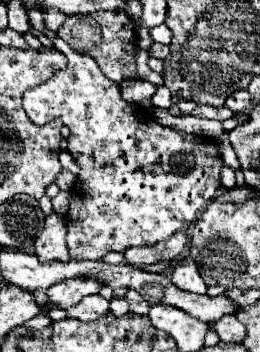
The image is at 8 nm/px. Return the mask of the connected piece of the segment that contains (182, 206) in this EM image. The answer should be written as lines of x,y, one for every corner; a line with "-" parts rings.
55,38
53,44
67,56
67,68
57,72
57,76
53,76
43,86
25,92
23,108
27,116
39,126
61,118
61,122
71,128
67,150
81,164
75,188
71,190
67,224
67,246
71,258
99,260
109,250
123,252
131,246
153,246
157,242
169,240
179,230
187,230
207,210
207,204
211,204
211,200
215,200
221,190
223,158
217,142
159,125
140,106
119,98
119,84
107,80
91,56
75,52
61,38

